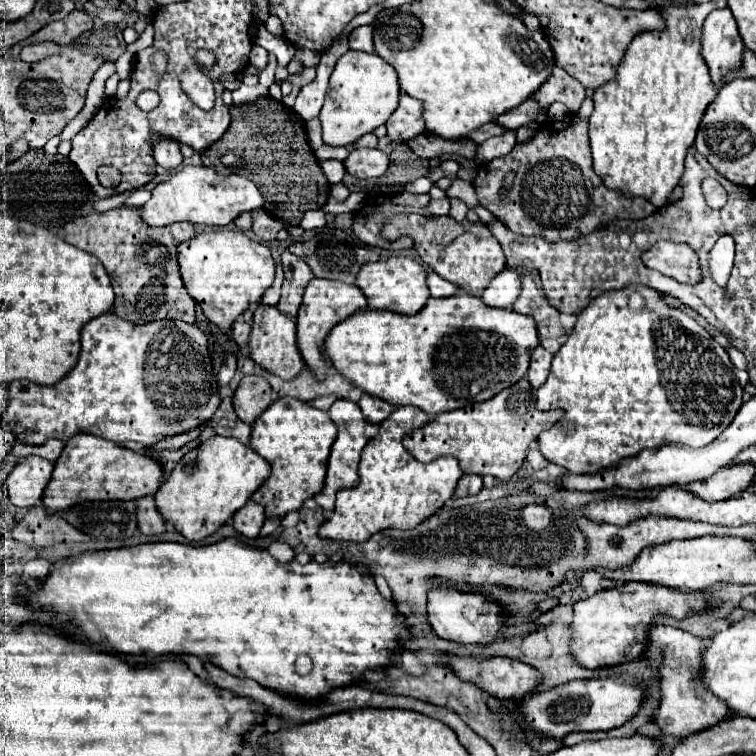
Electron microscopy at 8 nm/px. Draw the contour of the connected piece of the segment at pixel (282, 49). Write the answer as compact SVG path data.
M254 23L256 28L256 36L254 36L254 44L262 46L268 52L272 52L278 58L280 66L288 66L288 62L292 60L292 52L296 50L294 46L285 40L283 36L274 36L266 30L265 26L261 23Z

